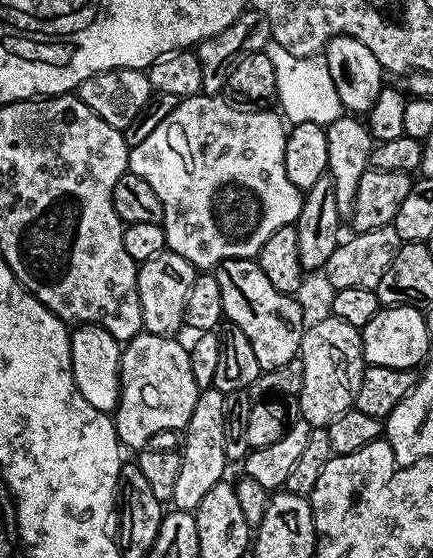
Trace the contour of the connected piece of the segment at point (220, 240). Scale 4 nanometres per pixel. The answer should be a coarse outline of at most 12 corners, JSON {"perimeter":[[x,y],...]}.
{"perimeter":[[191,95],[128,152],[197,269],[295,224],[285,120]]}

